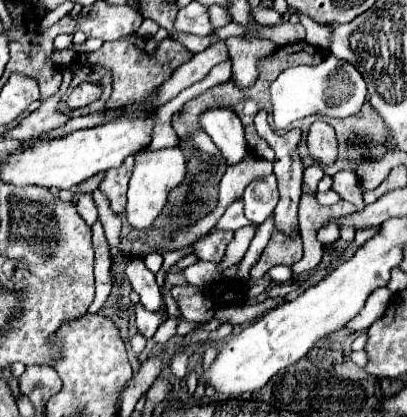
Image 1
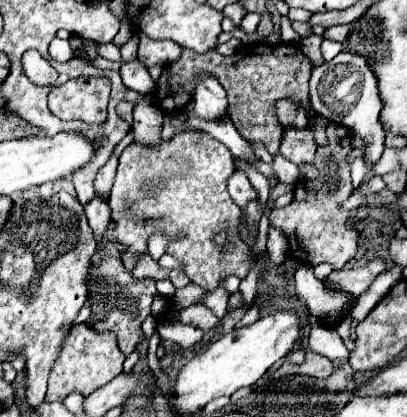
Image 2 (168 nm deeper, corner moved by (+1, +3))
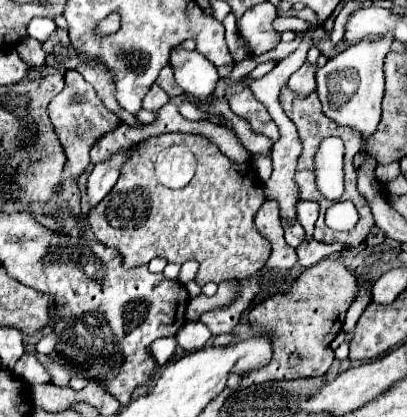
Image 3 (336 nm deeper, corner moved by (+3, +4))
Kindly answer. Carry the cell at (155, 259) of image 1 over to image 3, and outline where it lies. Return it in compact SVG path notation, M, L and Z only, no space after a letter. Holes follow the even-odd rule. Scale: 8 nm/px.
M185 262L183 266L181 266L181 274L179 274L179 282L181 284L187 284L187 282L191 282L191 280L195 280L195 276L197 276L197 270L199 270L199 266L197 266L197 262Z

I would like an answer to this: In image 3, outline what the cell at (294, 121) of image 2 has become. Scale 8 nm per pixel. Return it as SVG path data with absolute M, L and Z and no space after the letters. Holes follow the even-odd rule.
M313 46L313 48L309 50L309 56L307 56L305 64L303 64L297 72L291 74L291 78L289 78L289 88L291 88L293 92L305 96L305 94L309 94L309 92L315 90L315 70L317 70L317 60L319 60L319 56L321 56L319 48Z

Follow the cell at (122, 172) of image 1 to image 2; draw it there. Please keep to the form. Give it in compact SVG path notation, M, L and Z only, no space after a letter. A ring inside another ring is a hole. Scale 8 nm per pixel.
M181 133L175 139L165 141L159 151L147 151L147 147L139 147L139 143L127 145L119 157L119 169L109 197L111 219L115 223L113 237L125 247L125 269L131 271L137 257L141 253L147 253L147 237L157 231L163 231L171 235L181 235L179 241L173 241L167 247L167 253L179 259L191 283L213 291L223 277L237 275L243 279L249 271L251 259L247 243L239 237L241 209L233 203L227 193L227 179L231 173L233 155L225 145L221 145L209 135L199 137L191 133ZM171 155L185 157L185 161L189 159L189 179L185 179L185 173L175 173L175 177L171 177L171 173L165 171L165 161ZM147 175L163 175L163 179L167 179L167 187L159 195L147 195L143 187L139 187L139 183L143 183ZM223 229L229 231L227 243L231 245L225 255L221 255L221 247L215 247L211 241Z

